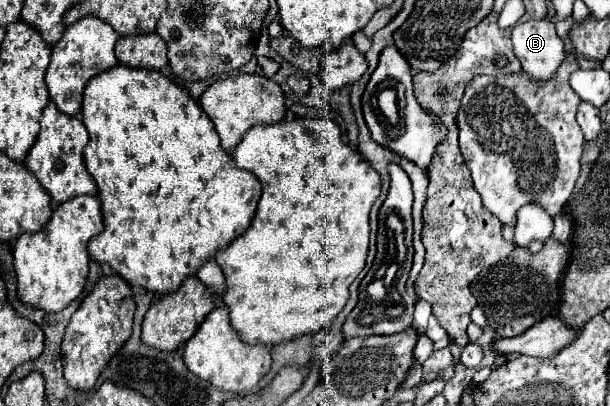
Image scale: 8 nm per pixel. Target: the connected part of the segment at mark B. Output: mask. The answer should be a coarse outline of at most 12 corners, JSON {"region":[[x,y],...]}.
{"region":[[551,19],[515,25],[511,41],[523,71],[551,79],[565,59]]}

